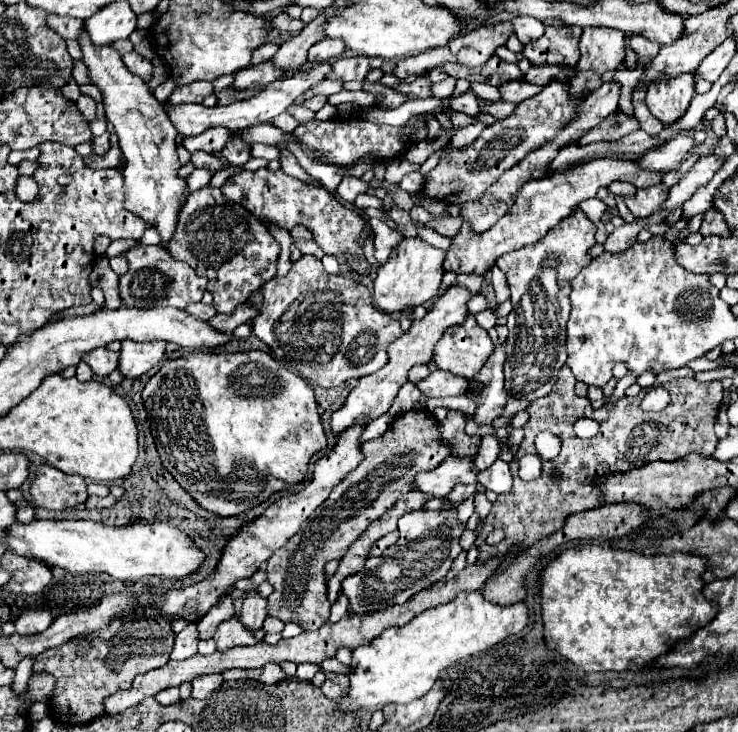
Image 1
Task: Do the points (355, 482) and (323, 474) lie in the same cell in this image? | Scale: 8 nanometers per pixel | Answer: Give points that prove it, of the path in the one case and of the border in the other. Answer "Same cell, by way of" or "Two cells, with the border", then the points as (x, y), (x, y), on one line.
Two cells, with the border (325, 503), (334, 487), (351, 472), (354, 472), (354, 469), (358, 468), (358, 465), (365, 457)

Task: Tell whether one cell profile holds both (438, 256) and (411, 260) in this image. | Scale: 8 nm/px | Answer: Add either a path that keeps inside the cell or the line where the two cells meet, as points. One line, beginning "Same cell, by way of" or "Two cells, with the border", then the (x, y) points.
Same cell, by way of (425, 252)

